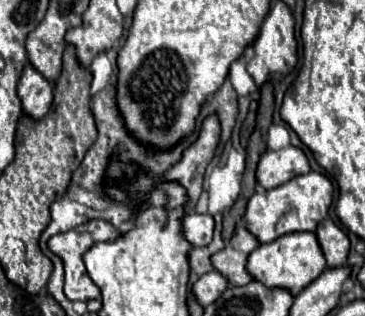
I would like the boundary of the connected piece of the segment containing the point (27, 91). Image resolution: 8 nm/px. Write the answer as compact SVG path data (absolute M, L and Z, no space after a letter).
M26 65L18 81L18 97L24 115L30 115L30 119L42 119L52 103L52 85L32 65Z

